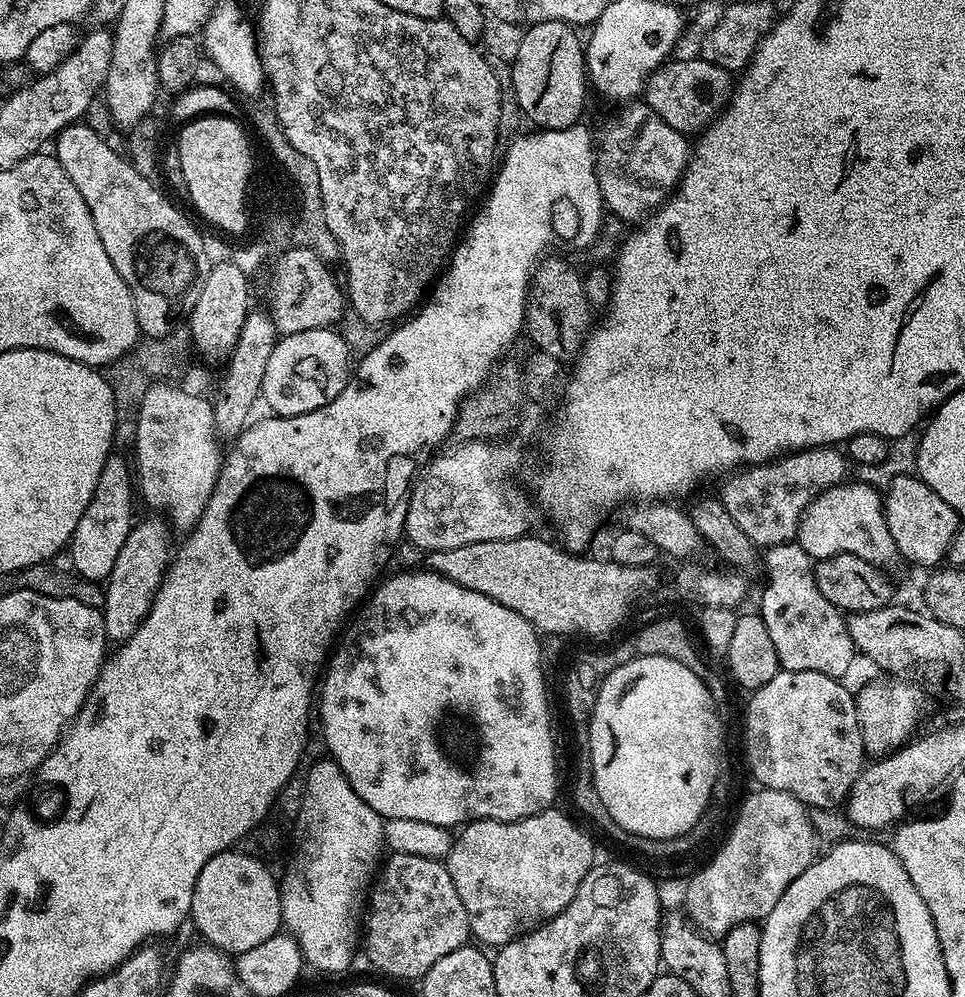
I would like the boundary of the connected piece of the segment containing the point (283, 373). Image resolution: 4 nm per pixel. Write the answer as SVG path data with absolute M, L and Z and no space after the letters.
M315 328L302 330L298 334L281 335L274 346L274 354L270 354L270 362L266 365L266 374L262 378L260 394L263 403L268 403L277 416L297 416L310 410L318 410L326 406L348 385L350 379L350 355L347 344L339 331L332 328Z

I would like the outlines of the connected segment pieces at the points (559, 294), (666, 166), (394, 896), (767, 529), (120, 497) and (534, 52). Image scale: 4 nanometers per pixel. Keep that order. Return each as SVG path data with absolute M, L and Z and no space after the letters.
M541 259L532 273L532 283L528 285L528 305L526 317L526 336L533 340L539 351L559 362L572 362L584 347L584 339L594 327L594 309L587 301L583 290L581 273L576 273L564 260Z
M628 102L617 116L598 128L596 177L604 207L627 221L643 221L652 215L676 191L688 165L690 140L685 133L666 126L654 110L643 102Z
M401 852L389 857L381 865L369 893L364 947L380 971L396 978L418 980L438 959L467 943L469 918L443 861Z
M839 447L805 448L802 452L789 452L779 460L770 460L767 464L754 464L733 471L723 481L725 484L721 486L718 498L722 506L726 506L726 511L730 518L734 518L742 534L746 534L746 538L750 538L750 542L754 542L757 548L767 550L795 541L805 510L812 505L814 498L818 498L828 488L845 483L847 476L844 475L847 474L848 468L850 469L850 461Z
M120 454L109 455L102 466L102 474L98 478L98 486L94 490L94 498L90 498L90 506L86 506L86 514L78 518L78 526L74 526L74 534L70 541L72 563L70 568L83 579L99 582L107 581L110 570L114 570L114 561L126 543L126 534L130 534L134 523L132 516L132 496L134 500L134 476L130 464Z
M542 21L531 25L521 35L521 45L515 61L510 64L512 70L512 92L516 95L516 104L533 120L537 129L562 130L577 123L584 112L584 99L590 93L590 81L586 75L586 48L576 37L577 29L565 21Z

